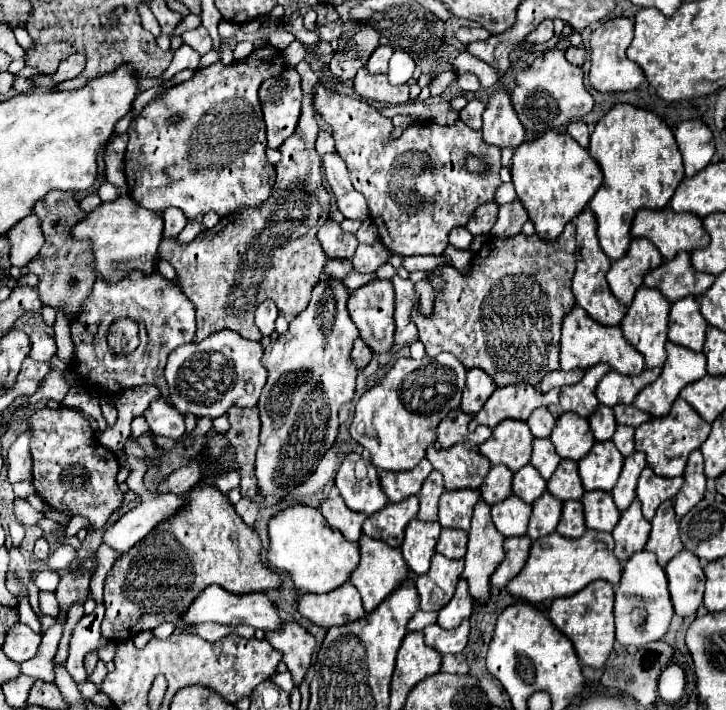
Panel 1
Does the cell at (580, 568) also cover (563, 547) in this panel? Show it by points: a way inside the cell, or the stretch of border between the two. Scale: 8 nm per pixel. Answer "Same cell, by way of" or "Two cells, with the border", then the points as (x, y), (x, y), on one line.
Same cell, by way of (580, 564)

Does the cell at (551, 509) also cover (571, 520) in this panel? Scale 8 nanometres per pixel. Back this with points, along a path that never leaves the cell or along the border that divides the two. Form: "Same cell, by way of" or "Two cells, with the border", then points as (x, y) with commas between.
Two cells, with the border (556, 531), (557, 526), (561, 521), (563, 502)

